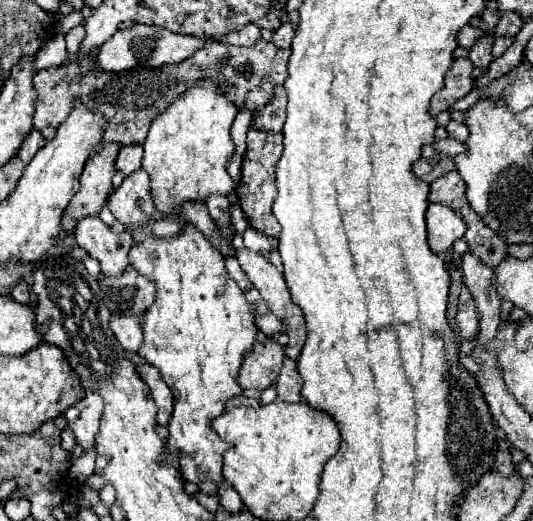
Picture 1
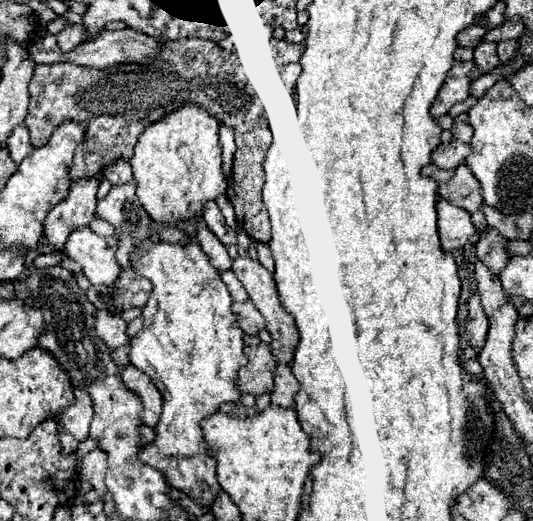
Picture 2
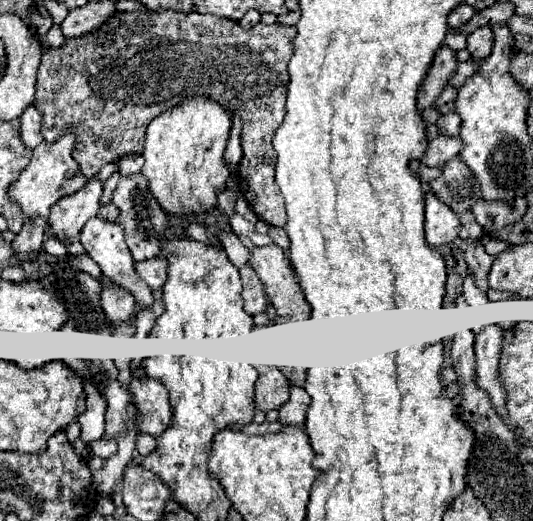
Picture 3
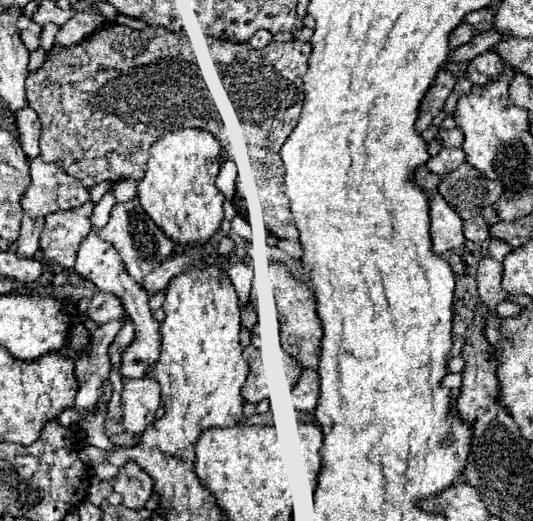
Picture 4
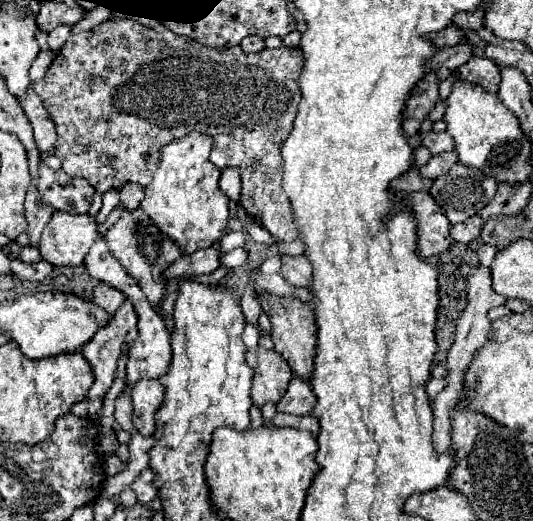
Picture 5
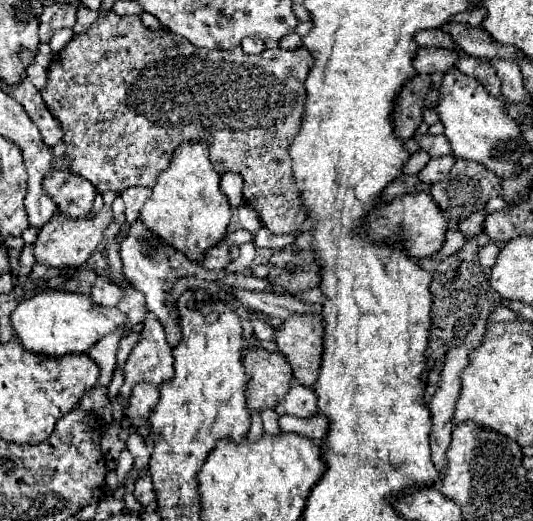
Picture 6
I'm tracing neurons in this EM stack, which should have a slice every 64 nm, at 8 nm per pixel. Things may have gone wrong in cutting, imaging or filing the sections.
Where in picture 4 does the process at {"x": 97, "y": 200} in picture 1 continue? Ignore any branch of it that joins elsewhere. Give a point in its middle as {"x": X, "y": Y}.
{"x": 63, "y": 233}

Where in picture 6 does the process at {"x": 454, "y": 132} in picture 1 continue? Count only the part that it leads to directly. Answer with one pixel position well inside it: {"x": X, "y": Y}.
{"x": 435, "y": 145}

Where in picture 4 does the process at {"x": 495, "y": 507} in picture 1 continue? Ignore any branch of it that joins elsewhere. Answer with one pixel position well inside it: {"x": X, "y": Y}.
{"x": 464, "y": 509}

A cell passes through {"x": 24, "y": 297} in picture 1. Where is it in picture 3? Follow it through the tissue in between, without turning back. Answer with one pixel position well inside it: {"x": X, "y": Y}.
{"x": 11, "y": 273}

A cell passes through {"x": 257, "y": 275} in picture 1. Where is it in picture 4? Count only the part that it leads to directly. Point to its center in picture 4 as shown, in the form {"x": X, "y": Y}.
{"x": 292, "y": 304}

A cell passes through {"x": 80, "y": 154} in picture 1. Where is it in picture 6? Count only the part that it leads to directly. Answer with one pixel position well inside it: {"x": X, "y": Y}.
{"x": 75, "y": 196}

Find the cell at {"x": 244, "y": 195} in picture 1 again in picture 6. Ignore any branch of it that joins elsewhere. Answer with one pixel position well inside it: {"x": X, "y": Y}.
{"x": 127, "y": 96}

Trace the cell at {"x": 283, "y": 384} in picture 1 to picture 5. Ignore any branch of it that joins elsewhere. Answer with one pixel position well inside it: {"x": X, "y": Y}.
{"x": 300, "y": 400}

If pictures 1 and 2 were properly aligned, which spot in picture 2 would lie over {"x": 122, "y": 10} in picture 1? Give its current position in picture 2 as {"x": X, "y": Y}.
{"x": 111, "y": 12}

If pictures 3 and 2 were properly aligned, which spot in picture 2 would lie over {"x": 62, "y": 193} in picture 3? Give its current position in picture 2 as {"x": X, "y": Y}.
{"x": 49, "y": 207}

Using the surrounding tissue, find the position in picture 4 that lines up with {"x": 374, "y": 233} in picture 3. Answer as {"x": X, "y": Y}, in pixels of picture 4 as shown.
{"x": 383, "y": 242}

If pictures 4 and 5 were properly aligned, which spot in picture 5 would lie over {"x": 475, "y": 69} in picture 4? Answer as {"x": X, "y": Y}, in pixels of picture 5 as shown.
{"x": 470, "y": 70}

